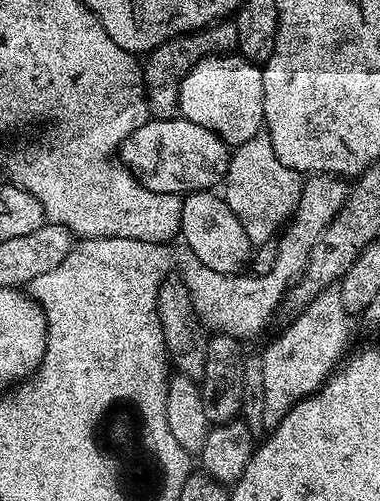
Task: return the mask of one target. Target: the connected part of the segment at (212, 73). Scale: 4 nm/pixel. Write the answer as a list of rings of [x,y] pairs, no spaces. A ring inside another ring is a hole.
[[[222,53],[205,57],[187,75],[181,84],[177,107],[180,116],[186,117],[191,123],[202,125],[205,117],[197,117],[197,93],[205,93],[205,101],[213,101],[213,85],[229,85],[229,101],[245,101],[245,117],[237,117],[237,125],[212,125],[210,130],[218,133],[225,144],[236,147],[247,143],[254,135],[262,132],[265,116],[263,115],[263,75],[262,66],[256,61],[249,61],[243,56],[233,53]]]

